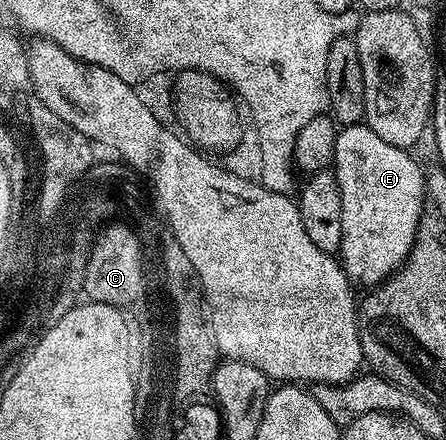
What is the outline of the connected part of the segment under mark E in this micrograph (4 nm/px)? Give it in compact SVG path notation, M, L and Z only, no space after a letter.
M365 124L345 126L337 136L333 173L341 188L341 248L338 257L352 283L359 282L366 288L374 288L391 277L402 266L415 243L419 219L425 213L425 193L422 168L411 150L402 150L393 144L385 144L377 132Z

